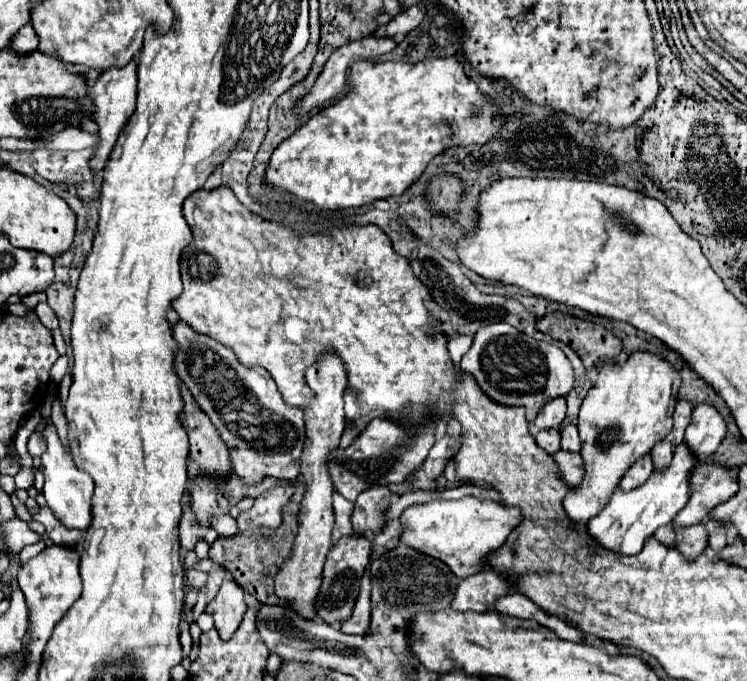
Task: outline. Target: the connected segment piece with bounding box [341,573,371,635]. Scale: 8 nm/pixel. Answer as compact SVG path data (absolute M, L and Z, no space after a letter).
M365 573L363 581L361 581L361 593L357 597L353 615L349 621L345 621L341 625L343 633L367 633L369 631L369 593L371 593L371 585L369 585L369 573Z

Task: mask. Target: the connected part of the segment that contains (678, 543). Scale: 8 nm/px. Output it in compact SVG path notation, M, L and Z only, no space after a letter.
M703 523L691 525L685 529L677 529L677 539L675 539L675 549L687 559L693 561L705 553L709 547L709 533Z

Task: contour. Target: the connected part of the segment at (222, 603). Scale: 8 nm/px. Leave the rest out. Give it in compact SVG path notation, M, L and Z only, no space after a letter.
M223 581L219 593L205 607L205 611L215 619L215 627L221 639L229 639L247 611L245 591L235 581Z

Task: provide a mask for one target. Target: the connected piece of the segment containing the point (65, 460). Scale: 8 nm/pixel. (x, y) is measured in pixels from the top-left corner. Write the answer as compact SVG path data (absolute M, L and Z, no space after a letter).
M45 427L43 435L47 439L47 451L43 455L43 475L45 475L45 485L43 485L43 495L47 499L49 509L55 513L55 517L67 527L67 529L79 529L87 531L91 527L93 519L93 509L91 509L91 497L93 497L93 481L87 473L79 471L73 463L73 459L65 453L55 427Z

